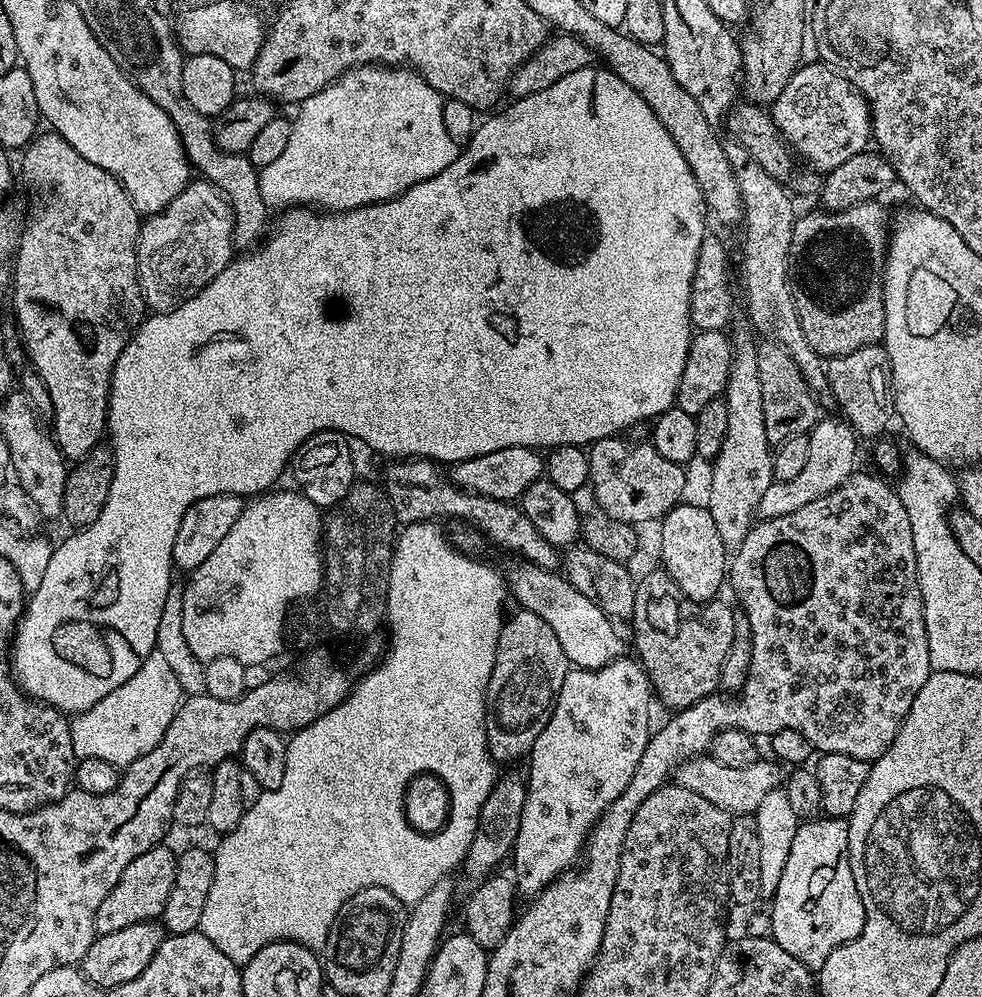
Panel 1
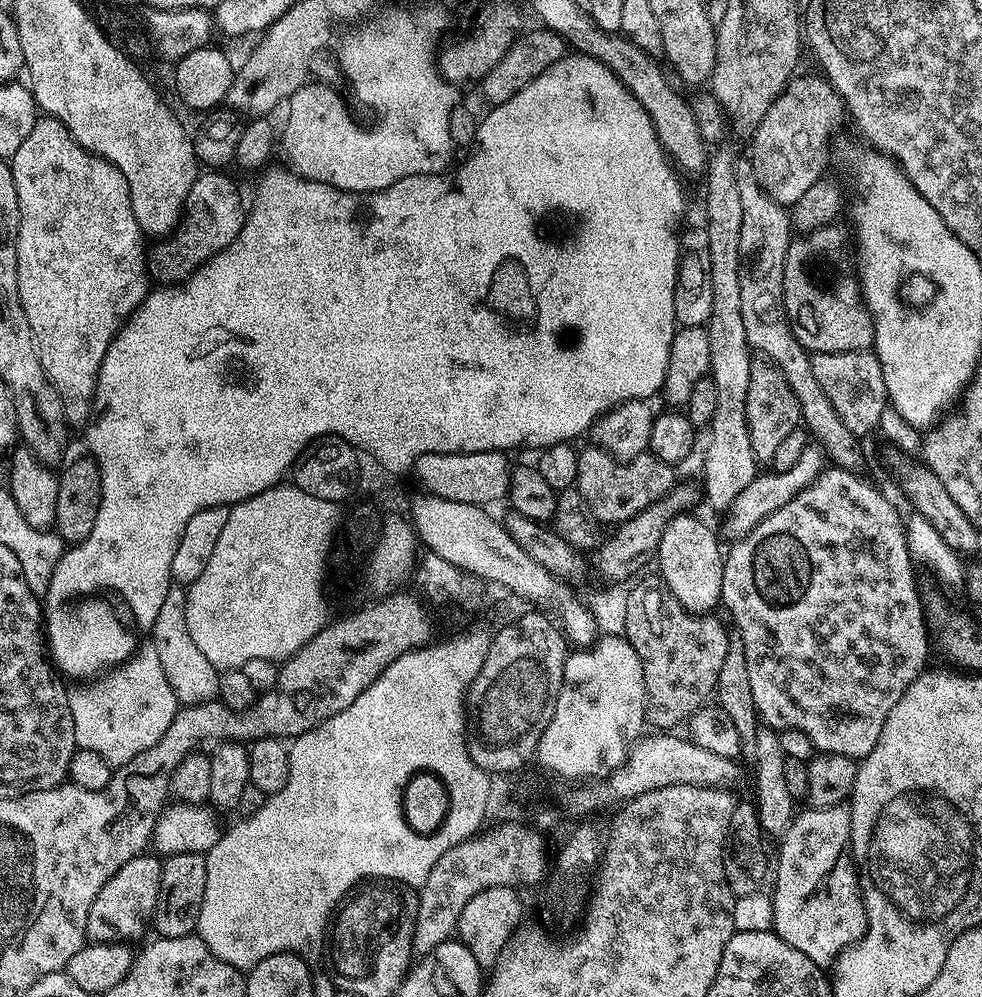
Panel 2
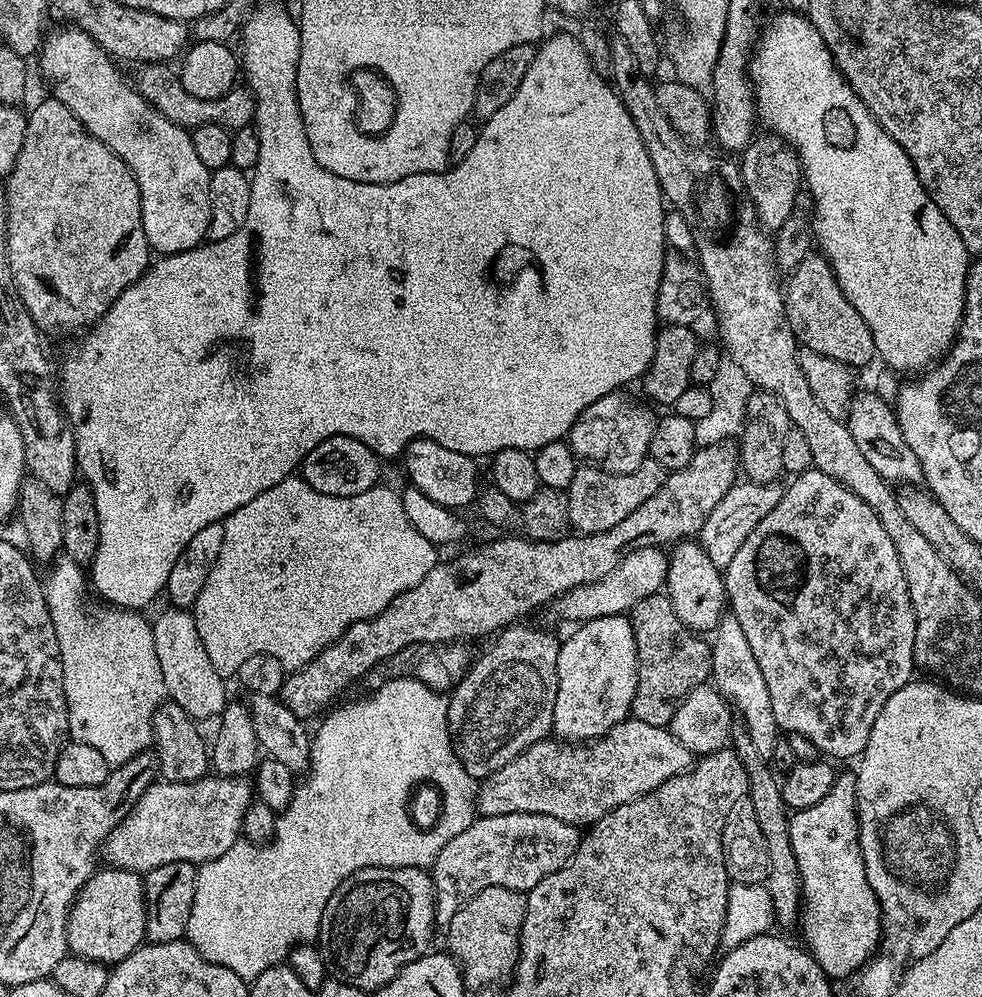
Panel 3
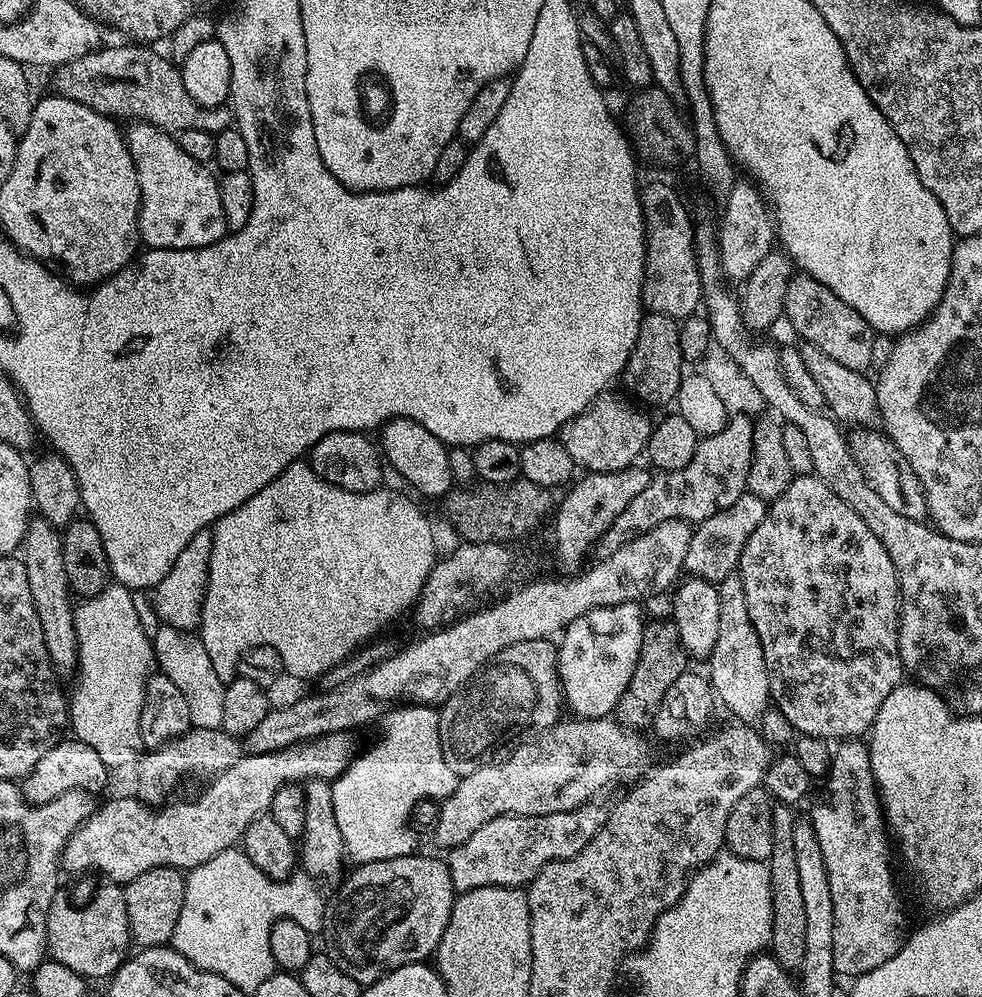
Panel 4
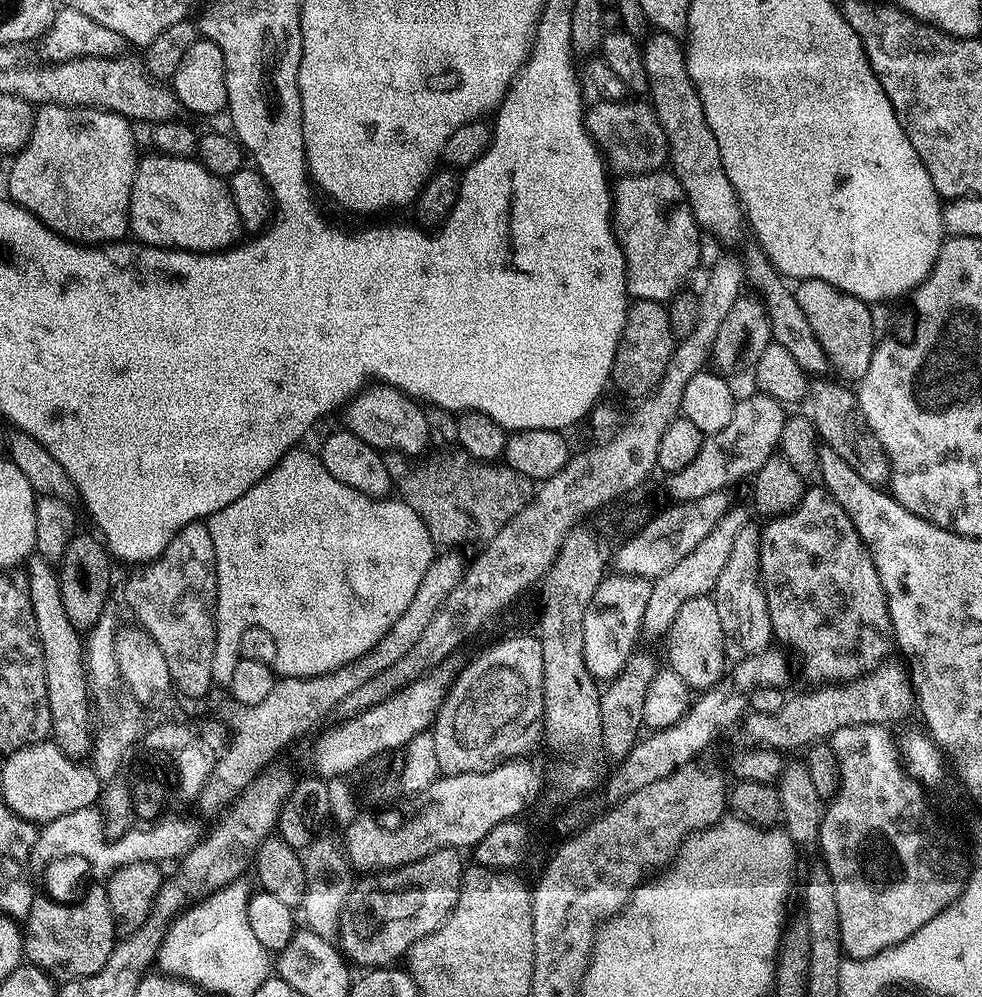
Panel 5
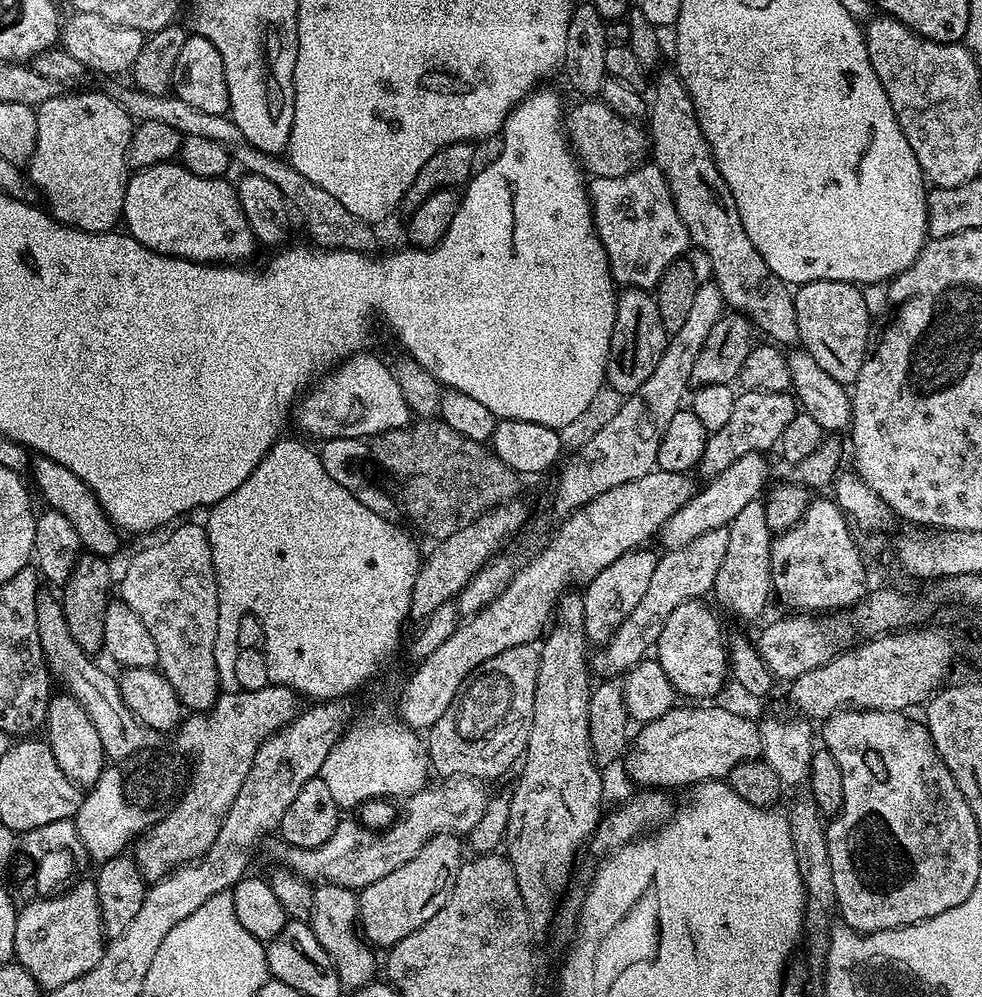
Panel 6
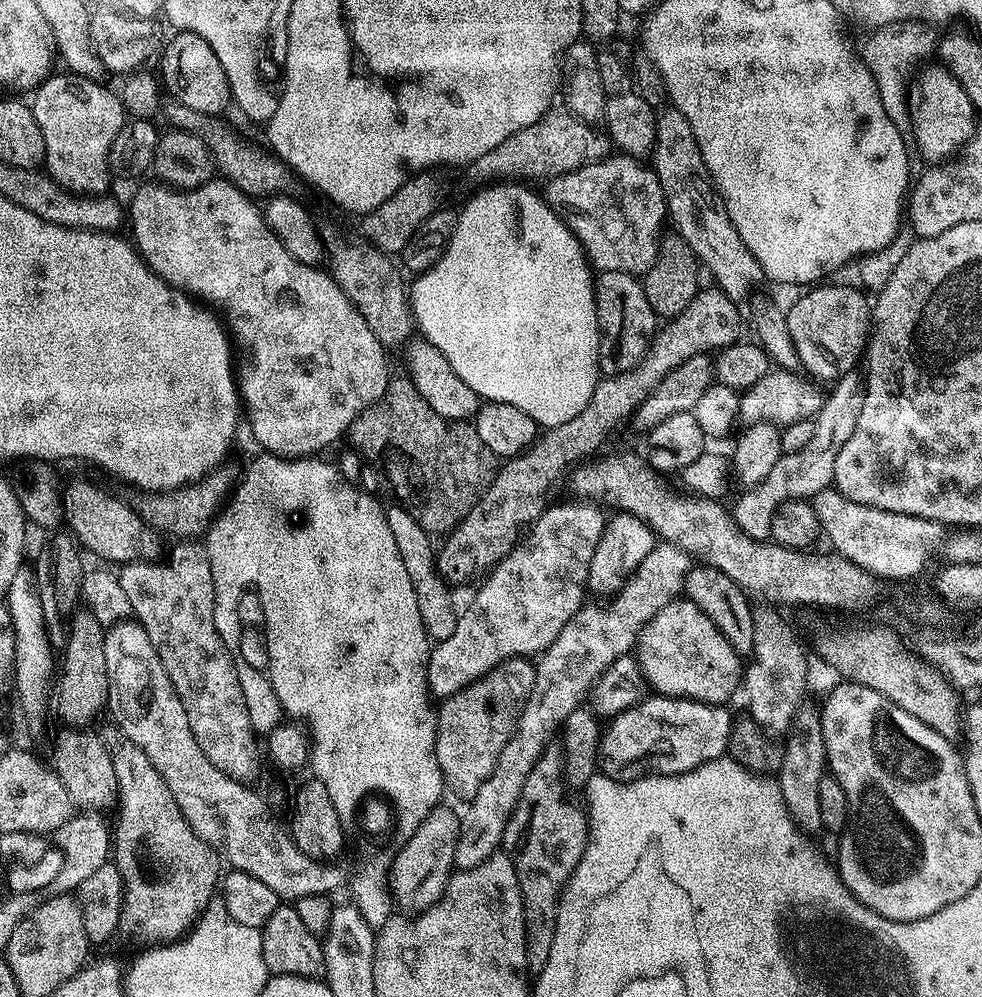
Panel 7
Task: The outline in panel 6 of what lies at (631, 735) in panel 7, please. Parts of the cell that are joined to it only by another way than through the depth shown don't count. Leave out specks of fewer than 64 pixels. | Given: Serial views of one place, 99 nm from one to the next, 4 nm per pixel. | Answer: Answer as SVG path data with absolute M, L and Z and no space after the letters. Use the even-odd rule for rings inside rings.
M674 706L666 714L662 714L662 718L651 720L649 724L643 725L639 729L640 733L635 733L634 743L629 747L626 755L623 757L622 765L628 771L628 776L634 783L640 784L636 786L643 786L648 790L673 790L672 788L684 788L695 786L705 782L720 782L723 781L730 774L730 770L734 770L736 764L742 763L744 760L754 760L761 755L762 749L760 746L760 730L757 721L754 719L747 720L744 716L739 716L736 712L731 712L728 708L680 708L681 706Z

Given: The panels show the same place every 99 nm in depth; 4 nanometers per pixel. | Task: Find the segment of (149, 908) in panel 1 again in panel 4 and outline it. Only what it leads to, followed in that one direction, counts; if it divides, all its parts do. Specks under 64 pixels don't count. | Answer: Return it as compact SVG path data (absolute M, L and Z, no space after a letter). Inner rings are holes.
M104 882L100 889L92 892L92 900L85 908L76 908L60 894L52 899L48 915L47 955L62 962L62 966L70 966L70 970L85 980L107 981L128 959L131 944L126 898L121 885Z

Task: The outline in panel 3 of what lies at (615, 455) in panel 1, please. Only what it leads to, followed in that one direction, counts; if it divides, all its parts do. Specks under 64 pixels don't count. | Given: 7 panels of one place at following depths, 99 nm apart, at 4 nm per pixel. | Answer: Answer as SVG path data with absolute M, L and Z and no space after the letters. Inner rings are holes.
M651 458L646 459L632 473L606 472L597 466L577 467L566 490L569 525L580 534L610 530L622 522L626 514L632 514L642 502L646 502L646 498L650 498L650 494L660 488L665 475L666 469Z

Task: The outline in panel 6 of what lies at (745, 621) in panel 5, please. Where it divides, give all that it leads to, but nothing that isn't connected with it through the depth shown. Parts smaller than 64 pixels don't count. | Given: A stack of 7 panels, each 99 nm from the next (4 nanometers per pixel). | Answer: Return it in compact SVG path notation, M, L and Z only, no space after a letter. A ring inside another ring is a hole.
M760 500L750 502L734 518L727 527L726 558L722 558L722 566L718 566L718 578L714 589L714 597L728 612L741 616L744 620L752 620L764 612L768 604L768 596L773 595L772 575L770 574L770 550L774 533L766 526L766 514Z

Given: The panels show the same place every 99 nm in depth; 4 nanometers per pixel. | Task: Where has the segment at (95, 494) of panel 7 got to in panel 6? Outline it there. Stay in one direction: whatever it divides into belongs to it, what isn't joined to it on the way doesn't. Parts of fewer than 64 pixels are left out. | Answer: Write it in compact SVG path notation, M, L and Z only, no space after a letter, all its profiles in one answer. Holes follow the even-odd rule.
M37 455L30 464L31 483L40 487L40 492L44 495L44 500L51 511L70 518L70 526L74 526L74 531L78 533L81 545L95 556L112 558L116 552L116 536L118 529L112 520L102 510L102 506L97 502L96 496L78 478L78 474L71 472L66 466L54 462L50 458Z

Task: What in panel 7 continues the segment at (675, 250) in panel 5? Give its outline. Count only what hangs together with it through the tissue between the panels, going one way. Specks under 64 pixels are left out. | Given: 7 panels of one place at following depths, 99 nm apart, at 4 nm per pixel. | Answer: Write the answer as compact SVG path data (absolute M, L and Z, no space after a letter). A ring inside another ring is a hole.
M614 154L597 164L587 164L573 172L551 177L546 187L548 187L548 192L546 191L548 204L560 214L561 220L576 235L585 254L588 255L588 263L597 273L625 272L640 278L650 270L650 266L654 266L668 214L655 168L641 162L637 157Z

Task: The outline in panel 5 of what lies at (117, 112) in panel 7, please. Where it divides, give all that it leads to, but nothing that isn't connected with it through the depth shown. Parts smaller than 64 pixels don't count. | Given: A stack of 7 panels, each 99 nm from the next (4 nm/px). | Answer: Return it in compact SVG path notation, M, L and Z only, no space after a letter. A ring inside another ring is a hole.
M45 104L35 113L36 121L30 134L30 142L23 150L15 153L12 169L8 172L7 199L19 208L34 215L45 224L51 232L63 236L65 240L81 246L105 246L123 241L129 235L128 211L130 210L130 194L136 177L136 166L138 163L138 151L136 152L136 136L132 133L133 121L125 116L119 116L113 112L103 112L100 108L67 108L61 104Z

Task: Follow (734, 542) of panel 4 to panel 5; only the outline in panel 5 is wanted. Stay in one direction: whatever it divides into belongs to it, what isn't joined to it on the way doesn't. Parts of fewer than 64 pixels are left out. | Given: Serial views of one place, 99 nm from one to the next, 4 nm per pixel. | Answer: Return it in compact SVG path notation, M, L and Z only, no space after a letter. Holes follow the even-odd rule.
M729 507L724 517L714 526L714 530L710 530L710 534L706 534L706 538L702 538L702 542L698 542L698 546L694 546L694 550L690 550L690 554L686 554L686 558L678 562L678 566L670 566L666 574L656 577L650 594L650 602L646 602L643 631L647 635L649 632L652 636L667 637L678 610L682 610L682 606L690 602L690 598L712 593L726 566L726 558L730 558L734 538L738 538L738 534L748 523L750 523L750 516L746 509Z

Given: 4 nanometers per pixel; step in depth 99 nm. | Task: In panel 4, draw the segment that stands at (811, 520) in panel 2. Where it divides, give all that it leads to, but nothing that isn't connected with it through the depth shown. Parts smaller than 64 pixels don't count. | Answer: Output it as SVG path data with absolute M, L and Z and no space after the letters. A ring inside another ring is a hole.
M815 474L796 476L790 486L786 486L784 493L768 504L768 513L762 518L758 530L750 534L740 555L738 575L742 588L746 590L746 610L750 610L750 622L754 622L754 630L758 630L758 642L762 642L771 703L790 721L790 726L794 726L799 735L817 736L829 742L863 737L871 729L882 702L890 698L890 694L906 676L906 665L900 657L900 579L878 534L874 534L874 530L870 530L870 526L866 526L866 522L862 522L862 518L858 518L858 514L854 514L854 510L846 506L846 502L842 502L842 498L838 498L838 494L834 494L834 490L830 490L830 486Z

